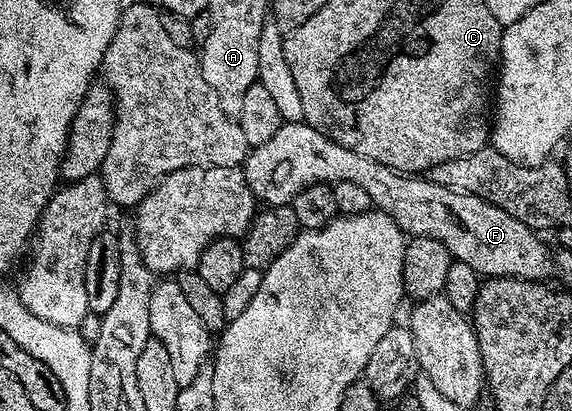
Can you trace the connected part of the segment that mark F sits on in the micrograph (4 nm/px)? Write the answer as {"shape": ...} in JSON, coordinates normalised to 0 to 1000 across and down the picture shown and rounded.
{"shape":[[[531,292],[500,297],[465,348],[444,355],[421,409],[435,465],[462,501],[505,499],[533,455],[552,448],[582,455],[589,445],[624,445],[643,470],[650,501],[664,518],[678,518],[706,569],[778,591],[790,628],[820,640],[839,676],[909,674],[955,686],[967,664],[965,608],[956,608],[937,560],[911,543],[911,533],[897,533],[890,513],[876,513],[876,504],[834,474],[764,455],[745,428],[696,421],[659,397],[659,387],[638,387],[638,377],[624,377],[624,367],[610,367],[610,358],[561,328]]]}

